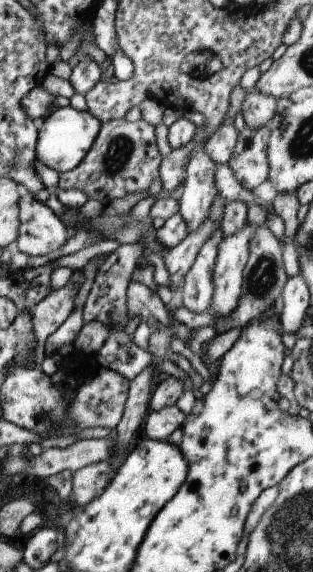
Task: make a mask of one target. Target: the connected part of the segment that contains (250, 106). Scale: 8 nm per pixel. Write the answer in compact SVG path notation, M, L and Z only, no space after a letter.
M248 91L241 105L242 116L250 129L268 125L276 113L277 99L260 91Z

